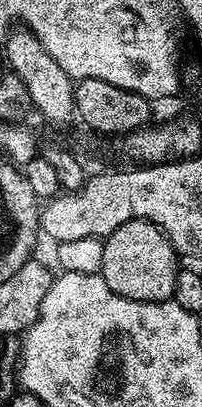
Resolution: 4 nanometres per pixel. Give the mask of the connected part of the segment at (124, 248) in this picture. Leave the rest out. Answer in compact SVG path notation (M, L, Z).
M130 220L104 239L100 277L106 280L110 292L126 300L166 302L172 298L178 273L178 255L170 240L153 222Z

